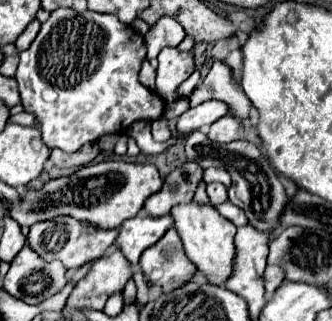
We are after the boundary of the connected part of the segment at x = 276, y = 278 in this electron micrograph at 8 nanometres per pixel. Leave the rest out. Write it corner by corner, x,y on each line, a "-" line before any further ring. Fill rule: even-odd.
268,265
266,273
264,273
264,283
266,283
266,291
276,291
280,287
280,283
284,281
284,273
280,265

